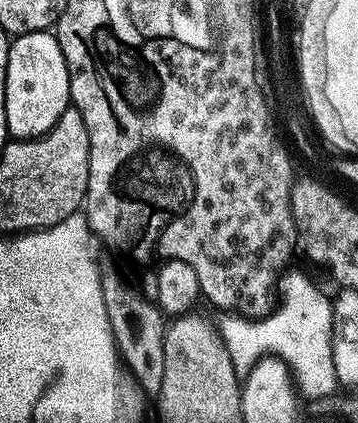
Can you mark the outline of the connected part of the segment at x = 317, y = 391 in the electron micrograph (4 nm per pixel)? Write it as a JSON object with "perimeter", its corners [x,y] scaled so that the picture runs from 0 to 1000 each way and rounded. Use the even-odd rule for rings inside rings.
{"perimeter":[[[813,648],[791,660],[788,702],[746,752],[707,757],[626,738],[612,745],[609,787],[648,844],[662,887],[682,889],[740,842],[757,842],[816,872],[824,920],[860,922],[852,943],[916,939],[944,922],[927,839],[930,707],[913,704],[855,650]]]}

